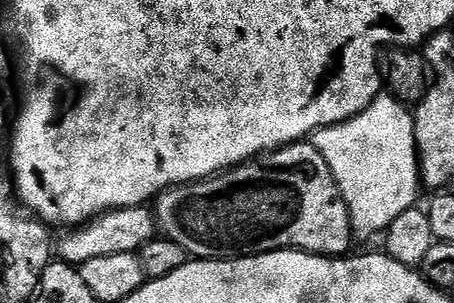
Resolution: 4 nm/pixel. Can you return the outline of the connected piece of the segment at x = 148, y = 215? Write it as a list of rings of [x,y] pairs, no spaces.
[[[147,205],[131,206],[121,210],[107,210],[96,218],[91,218],[82,226],[69,229],[54,242],[54,254],[59,261],[68,262],[79,268],[86,260],[95,260],[97,256],[118,256],[136,254],[143,246],[158,237],[156,215]]]

